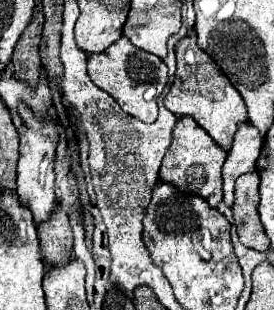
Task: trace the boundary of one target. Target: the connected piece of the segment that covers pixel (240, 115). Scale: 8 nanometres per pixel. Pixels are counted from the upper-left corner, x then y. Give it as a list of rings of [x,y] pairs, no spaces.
[[[193,33],[177,41],[175,53],[177,53],[177,71],[175,81],[165,97],[165,107],[177,117],[183,115],[193,117],[217,141],[217,145],[227,151],[233,143],[239,123],[245,121],[247,117],[247,109],[239,91],[231,85],[231,81],[215,65],[215,61],[203,49],[199,49]]]

